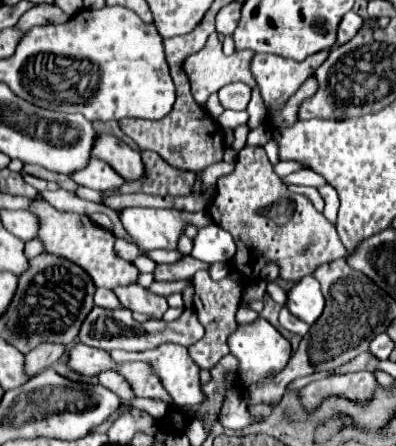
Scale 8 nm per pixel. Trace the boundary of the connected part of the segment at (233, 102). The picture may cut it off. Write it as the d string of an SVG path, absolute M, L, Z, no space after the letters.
M230 83L218 91L218 97L226 109L242 111L250 101L250 87L246 83Z

